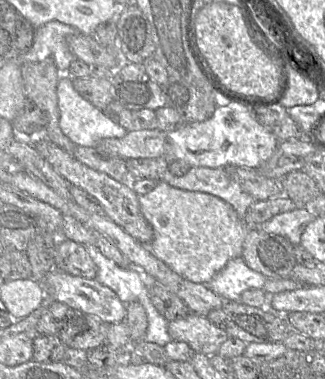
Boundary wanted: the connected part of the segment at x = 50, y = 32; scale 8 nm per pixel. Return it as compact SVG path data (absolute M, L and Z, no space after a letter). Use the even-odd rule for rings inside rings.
M59 21L48 22L34 31L32 47L17 58L18 63L41 62L52 59L61 74L67 74L75 56L70 52L67 39L79 31Z

